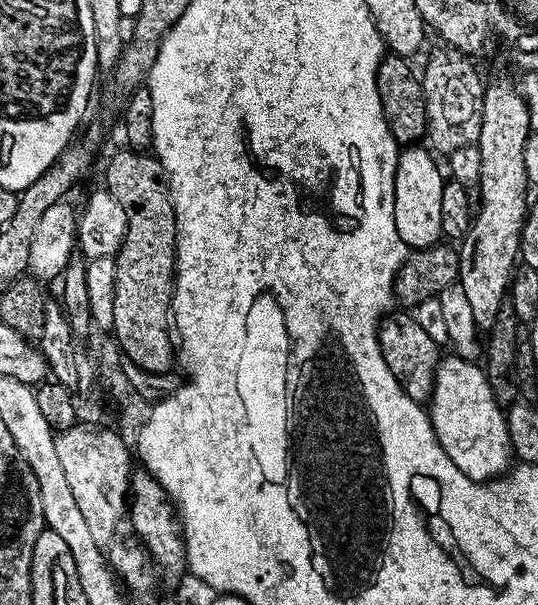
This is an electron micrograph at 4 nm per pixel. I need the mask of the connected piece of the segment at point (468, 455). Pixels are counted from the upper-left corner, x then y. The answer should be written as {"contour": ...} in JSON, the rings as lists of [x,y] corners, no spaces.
{"contour":[[[441,357],[430,399],[432,431],[440,447],[470,480],[487,483],[499,478],[513,461],[505,411],[494,400],[494,392],[484,374],[483,365],[466,358]]]}

